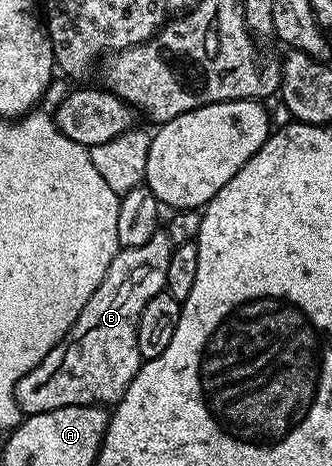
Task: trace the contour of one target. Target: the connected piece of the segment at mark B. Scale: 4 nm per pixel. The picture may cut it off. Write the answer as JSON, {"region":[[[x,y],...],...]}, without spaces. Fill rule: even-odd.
{"region":[[[158,232],[150,236],[146,244],[125,246],[114,256],[102,284],[98,284],[94,296],[86,300],[86,308],[82,308],[78,320],[72,325],[68,335],[36,367],[26,372],[22,380],[18,380],[16,399],[26,416],[67,406],[94,406],[119,402],[130,380],[134,380],[134,376],[142,365],[136,335],[142,308],[146,308],[146,303],[154,296],[165,293],[166,268],[170,268],[170,256],[173,249],[167,233]]]}

